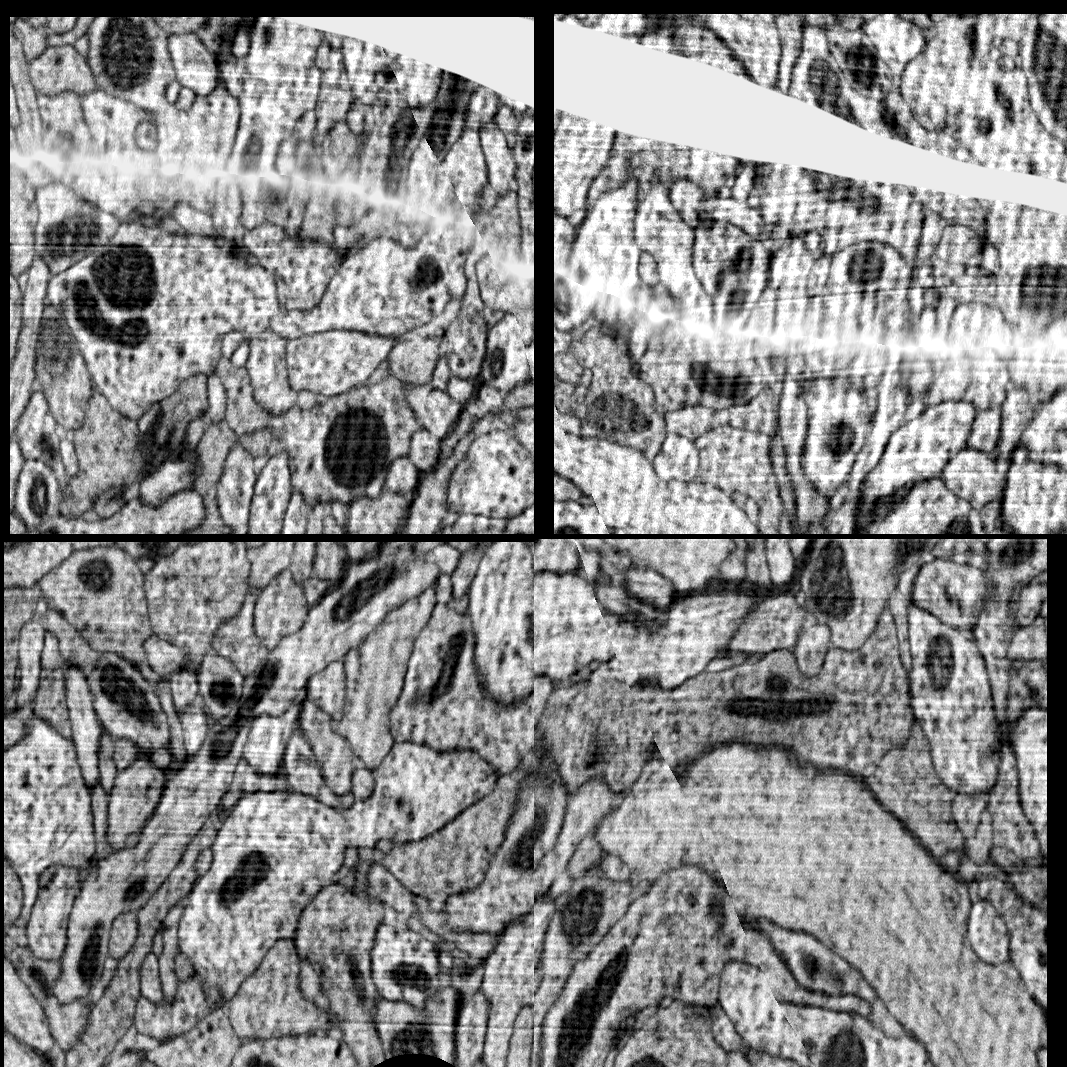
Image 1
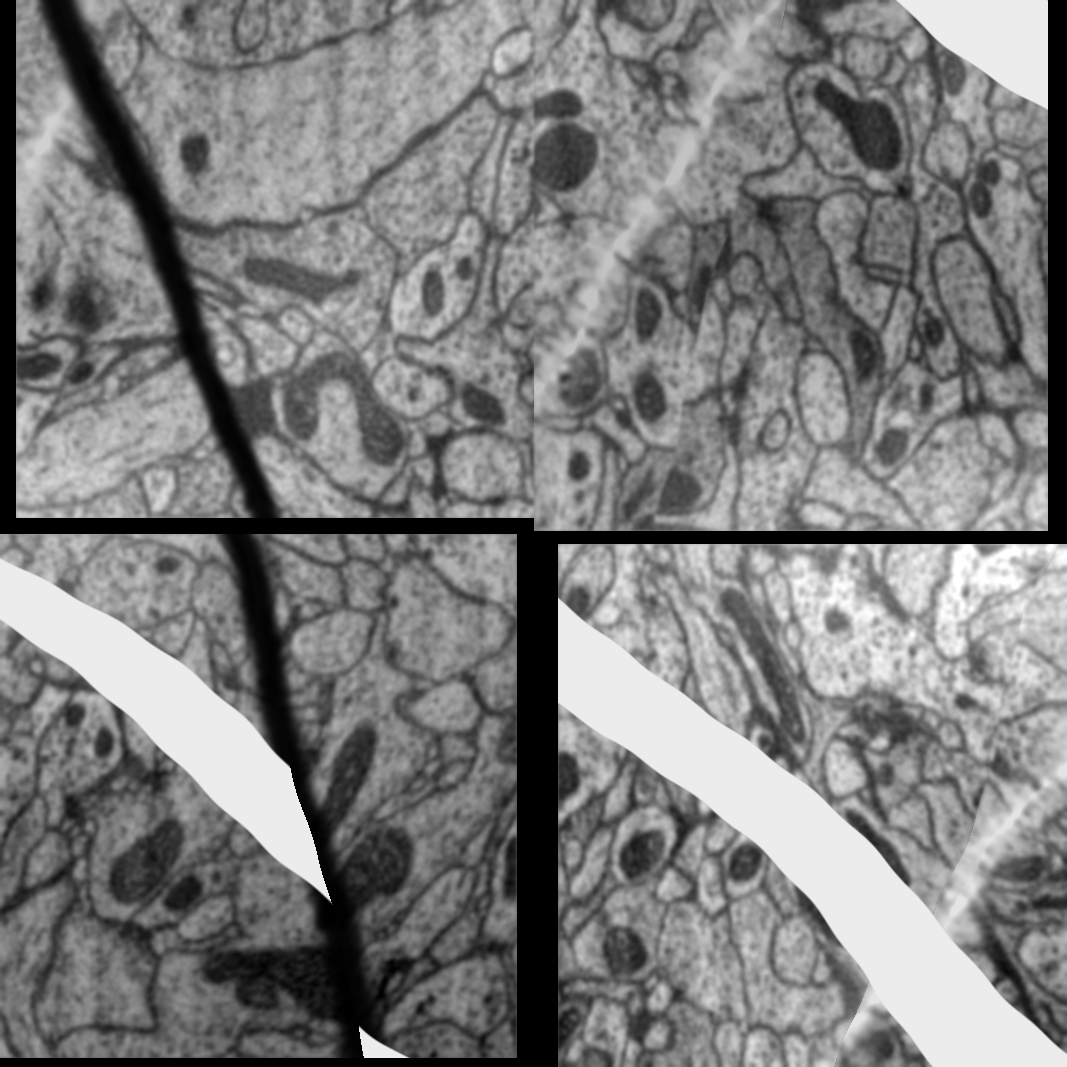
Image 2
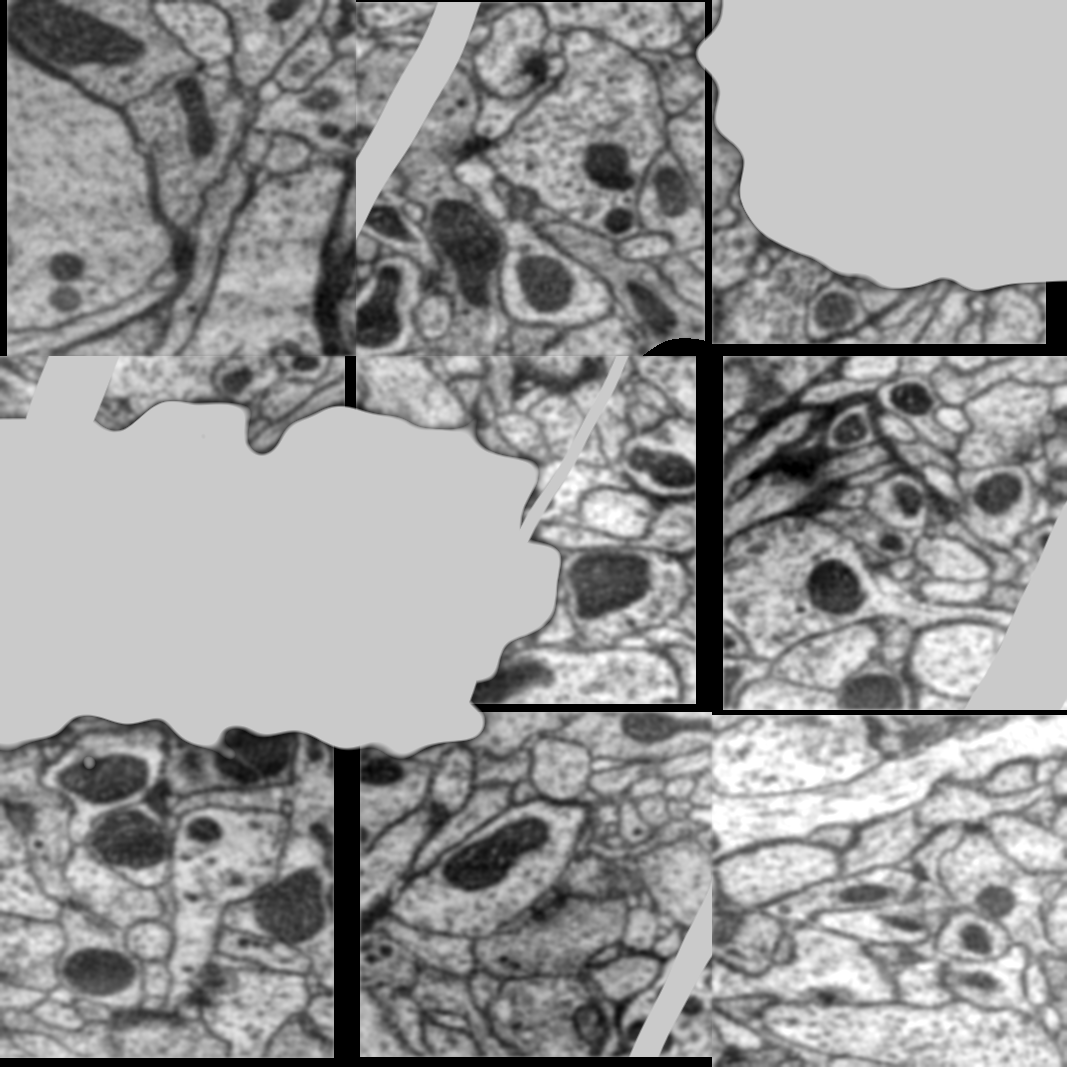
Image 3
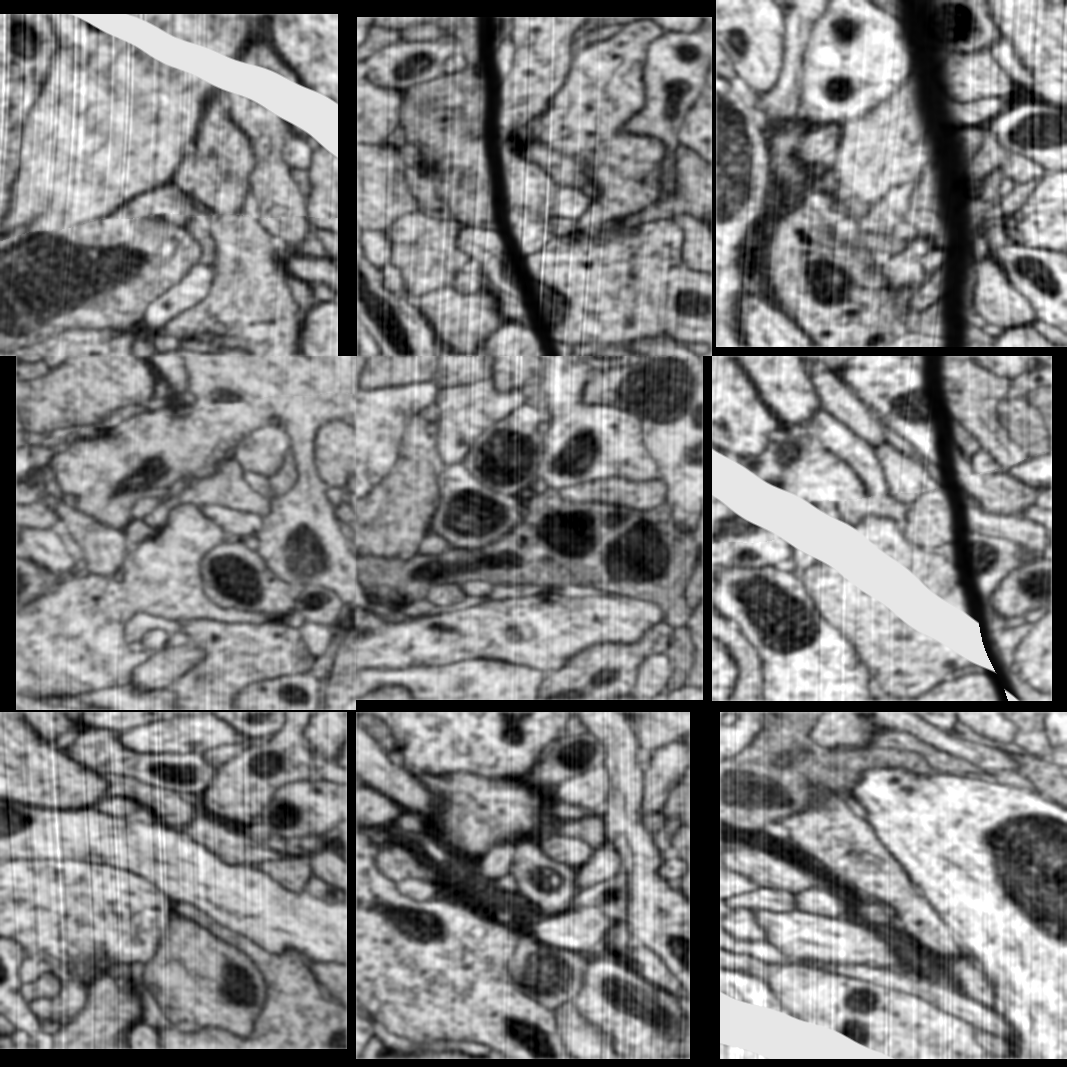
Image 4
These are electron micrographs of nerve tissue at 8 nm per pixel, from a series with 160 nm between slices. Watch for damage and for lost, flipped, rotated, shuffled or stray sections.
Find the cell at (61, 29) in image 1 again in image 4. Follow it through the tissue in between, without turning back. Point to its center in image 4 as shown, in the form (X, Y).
(515, 367)

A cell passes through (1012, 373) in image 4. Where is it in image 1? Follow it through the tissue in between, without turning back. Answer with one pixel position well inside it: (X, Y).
(813, 182)

